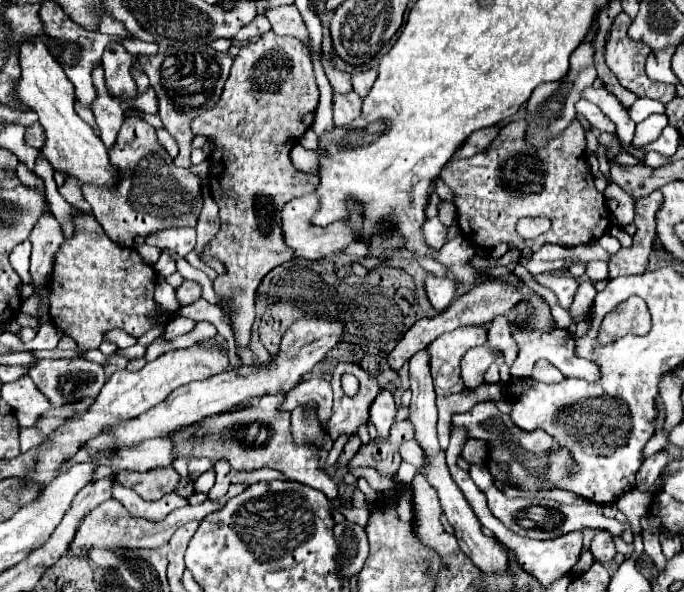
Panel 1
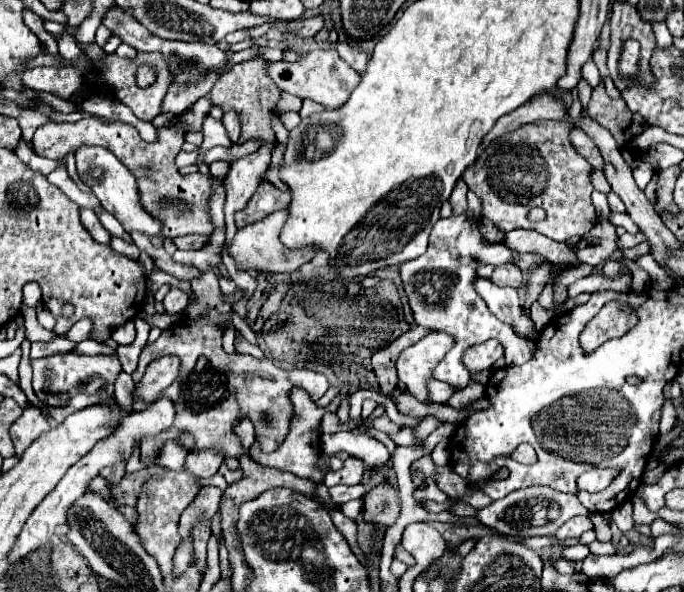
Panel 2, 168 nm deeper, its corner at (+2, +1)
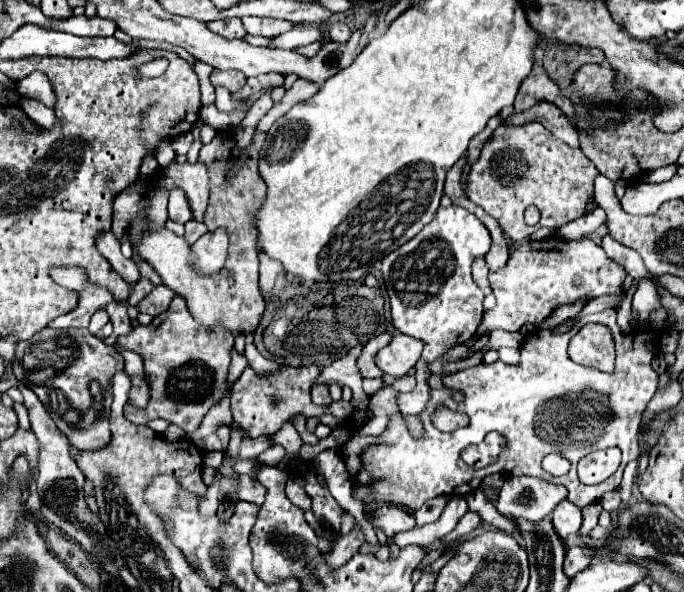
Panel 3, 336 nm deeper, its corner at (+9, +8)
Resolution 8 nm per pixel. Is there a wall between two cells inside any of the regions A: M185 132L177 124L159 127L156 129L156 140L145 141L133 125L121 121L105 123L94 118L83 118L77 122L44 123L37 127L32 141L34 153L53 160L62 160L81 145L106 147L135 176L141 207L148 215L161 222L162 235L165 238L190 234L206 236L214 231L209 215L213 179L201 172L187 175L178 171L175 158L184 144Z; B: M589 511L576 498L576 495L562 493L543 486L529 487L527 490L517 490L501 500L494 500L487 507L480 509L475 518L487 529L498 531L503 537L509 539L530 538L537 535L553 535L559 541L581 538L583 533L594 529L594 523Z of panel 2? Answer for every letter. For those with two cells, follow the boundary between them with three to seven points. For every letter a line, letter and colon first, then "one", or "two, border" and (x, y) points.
A: one
B: two, border (589, 517), (578, 515), (569, 518), (557, 532)

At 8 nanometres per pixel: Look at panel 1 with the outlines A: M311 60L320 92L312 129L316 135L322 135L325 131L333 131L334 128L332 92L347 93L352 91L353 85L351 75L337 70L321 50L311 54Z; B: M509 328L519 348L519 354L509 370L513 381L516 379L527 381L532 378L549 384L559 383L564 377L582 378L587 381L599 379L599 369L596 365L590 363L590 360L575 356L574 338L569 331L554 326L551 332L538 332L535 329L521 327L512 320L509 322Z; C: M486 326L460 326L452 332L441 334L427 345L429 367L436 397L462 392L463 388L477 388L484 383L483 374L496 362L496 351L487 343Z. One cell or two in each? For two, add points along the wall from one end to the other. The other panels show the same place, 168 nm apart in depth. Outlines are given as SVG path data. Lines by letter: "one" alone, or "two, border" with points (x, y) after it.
A: two, border (316, 52), (324, 75), (334, 90)
B: two, border (564, 376), (546, 359), (541, 358), (532, 367), (531, 377)
C: two, border (487, 345), (480, 344), (471, 347), (460, 358), (460, 377), (466, 386)

